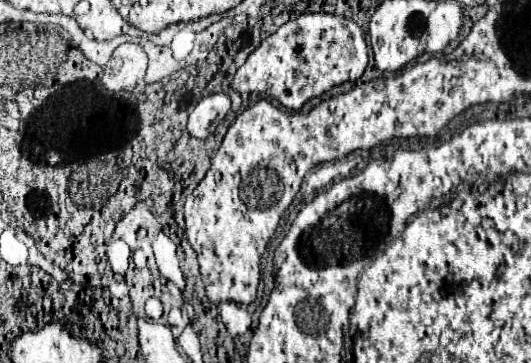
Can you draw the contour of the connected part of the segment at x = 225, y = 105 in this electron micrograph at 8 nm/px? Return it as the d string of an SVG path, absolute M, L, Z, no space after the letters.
M214 93L204 97L188 119L188 131L196 139L206 139L212 131L212 127L224 121L226 113L230 111L230 97L226 93Z

